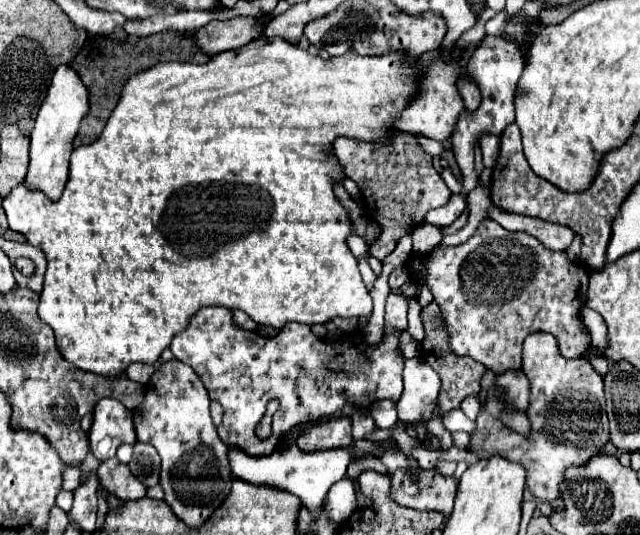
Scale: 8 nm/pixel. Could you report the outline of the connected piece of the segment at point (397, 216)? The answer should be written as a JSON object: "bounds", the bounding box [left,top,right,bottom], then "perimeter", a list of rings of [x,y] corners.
{"bounds":[335,130,451,258],"perimeter":[[[391,130],[387,138],[387,144],[357,142],[353,138],[335,140],[335,156],[345,170],[345,176],[357,182],[367,216],[371,216],[371,220],[379,224],[381,234],[371,246],[371,256],[375,258],[389,256],[395,250],[397,240],[409,234],[415,224],[423,222],[427,210],[445,206],[451,198],[451,190],[431,164],[431,156],[423,152],[413,134]]]}

